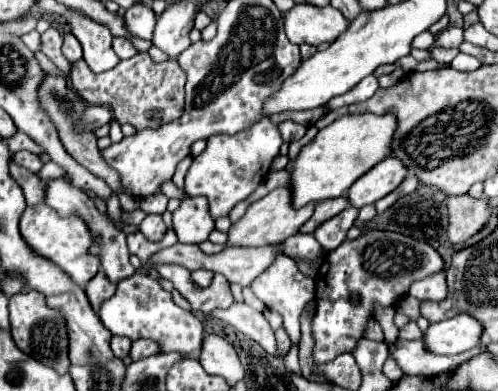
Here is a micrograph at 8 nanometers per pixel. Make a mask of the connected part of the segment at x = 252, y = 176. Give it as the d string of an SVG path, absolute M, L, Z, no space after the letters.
M263 118L249 130L243 130L235 136L215 136L207 140L205 152L193 158L193 164L185 176L185 192L189 196L205 196L209 200L209 212L213 220L229 216L235 204L247 200L263 182L269 172L271 160L279 154L281 144L281 134L277 126L269 122L269 118Z

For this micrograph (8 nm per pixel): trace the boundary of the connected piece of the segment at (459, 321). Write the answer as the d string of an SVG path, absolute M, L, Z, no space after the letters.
M459 314L451 320L441 320L429 326L423 334L425 348L437 356L455 356L463 354L479 344L481 326L475 318Z

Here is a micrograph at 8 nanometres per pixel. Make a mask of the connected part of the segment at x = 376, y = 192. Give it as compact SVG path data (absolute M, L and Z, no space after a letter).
M387 156L383 162L373 166L363 178L359 178L347 192L349 202L357 208L377 202L379 198L391 194L407 176L407 166L399 162L399 158Z

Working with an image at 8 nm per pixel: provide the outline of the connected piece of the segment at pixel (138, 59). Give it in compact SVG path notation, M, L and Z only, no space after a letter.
M135 54L129 60L121 60L113 70L95 74L89 66L79 60L71 66L71 86L79 92L79 96L87 104L103 104L111 106L117 122L127 122L137 130L161 126L163 122L171 122L183 114L185 100L185 74L177 62L161 62L155 64L149 54Z

